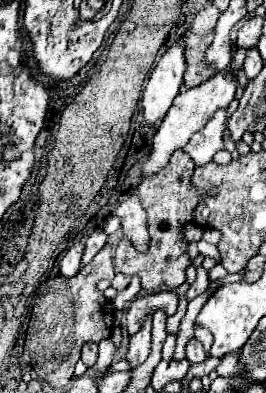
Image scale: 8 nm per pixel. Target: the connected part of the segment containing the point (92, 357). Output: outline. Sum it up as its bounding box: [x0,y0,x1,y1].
[82,343,98,367]

